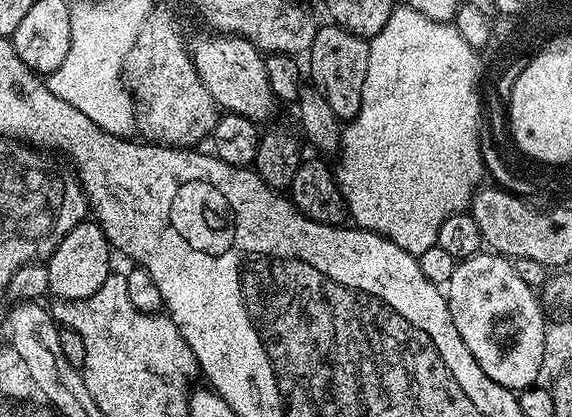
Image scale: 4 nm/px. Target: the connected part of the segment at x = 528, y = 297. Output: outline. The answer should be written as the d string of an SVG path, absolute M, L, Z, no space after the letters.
M482 253L460 260L449 278L447 298L451 321L455 321L459 337L463 337L463 345L471 349L471 357L491 381L514 393L537 383L547 315L538 292L519 278L506 256Z

